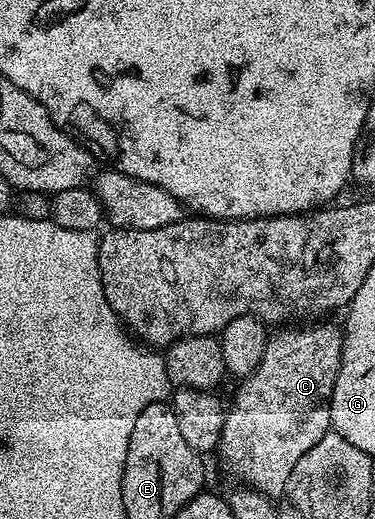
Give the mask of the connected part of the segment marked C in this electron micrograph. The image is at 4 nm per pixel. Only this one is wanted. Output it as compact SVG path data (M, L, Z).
M302 323L297 327L282 327L271 336L268 347L264 351L264 359L260 359L260 367L256 367L256 371L252 371L250 377L245 378L241 382L242 385L234 393L234 406L226 409L226 418L224 419L224 427L220 435L220 443L216 450L217 456L222 456L222 461L226 464L226 469L243 485L249 485L250 488L260 491L265 497L278 499L286 492L286 484L292 475L292 467L296 467L296 463L300 463L302 456L307 451L312 451L312 447L316 447L316 443L320 443L320 439L324 439L326 433L331 432L330 424L330 400L332 399L332 391L336 387L336 375L342 366L342 335L343 330L338 329L334 325L322 325L326 323Z

